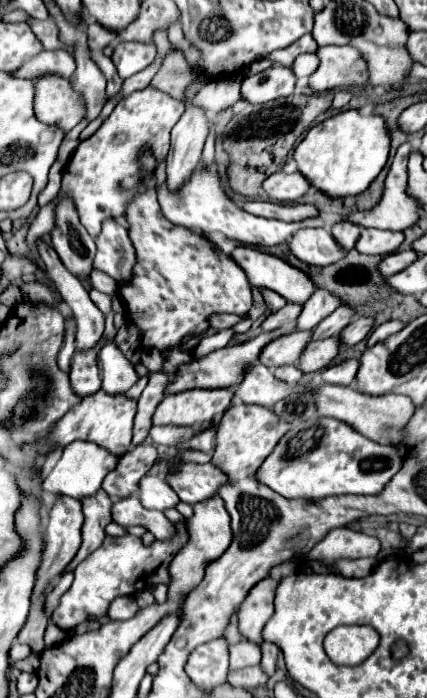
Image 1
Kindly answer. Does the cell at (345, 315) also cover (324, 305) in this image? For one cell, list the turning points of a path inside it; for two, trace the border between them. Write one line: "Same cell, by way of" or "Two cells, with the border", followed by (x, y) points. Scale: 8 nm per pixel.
Two cells, with the border (313, 330), (319, 324), (319, 321), (325, 320), (328, 316), (330, 316), (330, 314), (332, 314), (334, 310), (337, 310), (341, 306), (342, 302)

